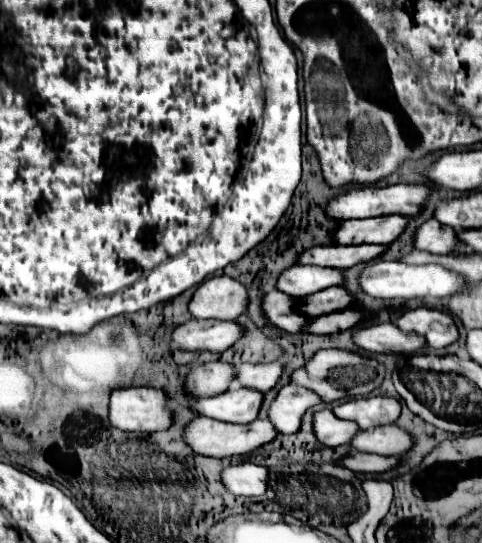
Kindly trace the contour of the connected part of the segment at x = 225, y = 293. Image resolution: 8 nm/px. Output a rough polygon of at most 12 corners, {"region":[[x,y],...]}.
{"region":[[232,277],[204,281],[188,301],[194,319],[236,319],[246,289]]}

